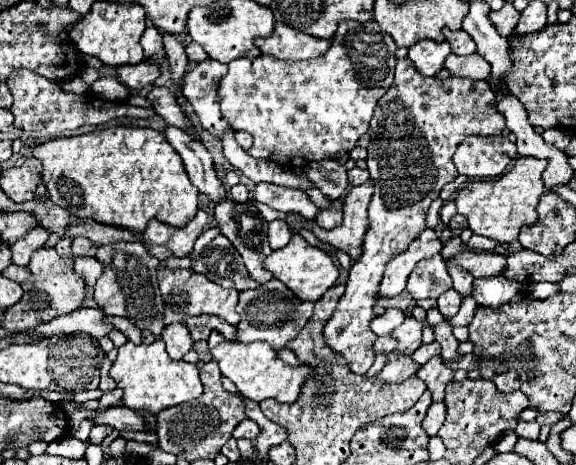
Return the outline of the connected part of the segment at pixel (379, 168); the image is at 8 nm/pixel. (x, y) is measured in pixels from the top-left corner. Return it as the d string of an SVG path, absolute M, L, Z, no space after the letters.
M397 59L395 67L395 81L389 87L389 91L381 97L381 101L375 107L375 113L369 123L369 137L371 145L367 147L367 171L371 179L375 181L375 193L369 205L369 217L371 217L371 229L367 231L365 243L363 243L363 255L353 263L347 279L347 291L345 297L337 303L335 313L325 323L325 343L345 357L349 369L357 375L365 375L367 369L375 361L375 353L371 349L377 335L371 331L371 321L375 319L375 303L379 293L379 283L385 273L385 265L403 253L407 249L409 241L413 241L423 229L425 229L425 215L429 205L439 197L439 191L445 183L451 183L457 177L455 165L451 161L457 145L469 137L469 135L481 135L481 137L497 137L505 129L505 117L495 109L497 101L491 93L491 87L487 81L471 81L471 79L457 79L447 77L443 81L435 77L423 77L419 71L413 69L411 59Z

